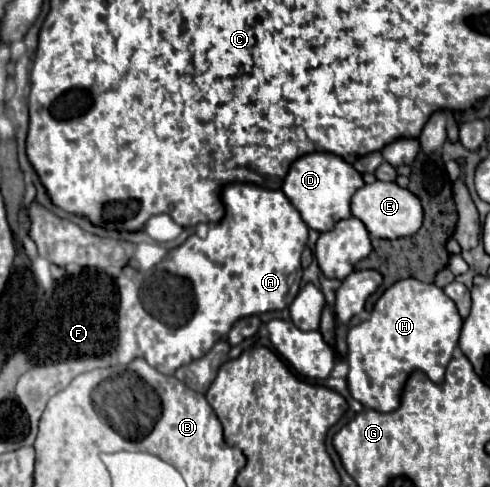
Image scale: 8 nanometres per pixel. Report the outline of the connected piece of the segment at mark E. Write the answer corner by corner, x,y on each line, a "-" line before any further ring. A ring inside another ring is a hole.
375,180
373,184
365,184
359,188
351,198
351,212
359,218
371,236
377,238
401,238
415,234
423,224
423,206
421,200
407,188
397,186
397,182
381,182

